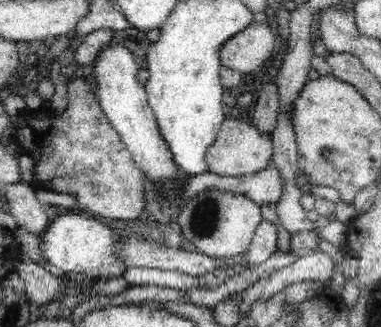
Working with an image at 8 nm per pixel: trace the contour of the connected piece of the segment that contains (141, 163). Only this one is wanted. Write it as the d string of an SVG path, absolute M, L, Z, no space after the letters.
M110 45L106 50L100 51L93 64L92 74L98 89L96 96L102 113L124 142L137 167L148 176L148 179L160 185L172 183L176 176L181 178L166 142L162 141L162 134L158 130L156 118L149 106L144 84L138 80L139 68L133 53L126 45Z

